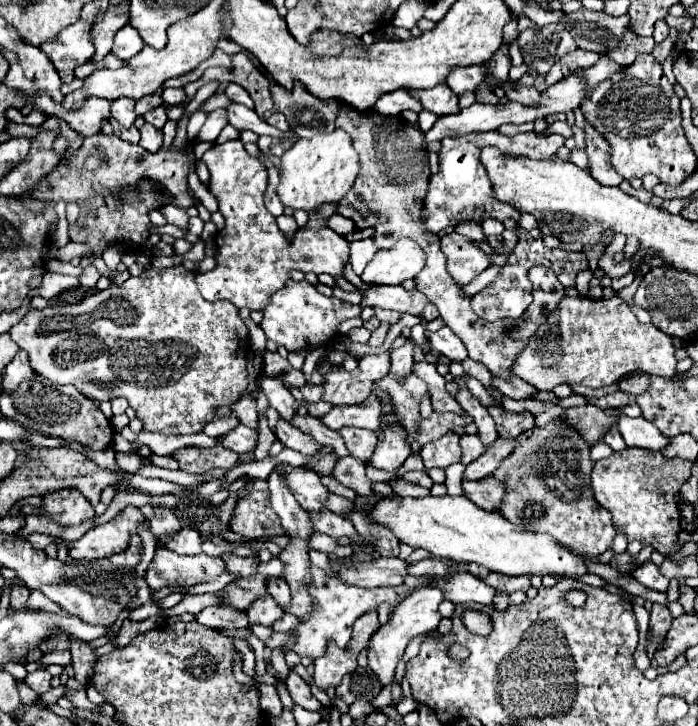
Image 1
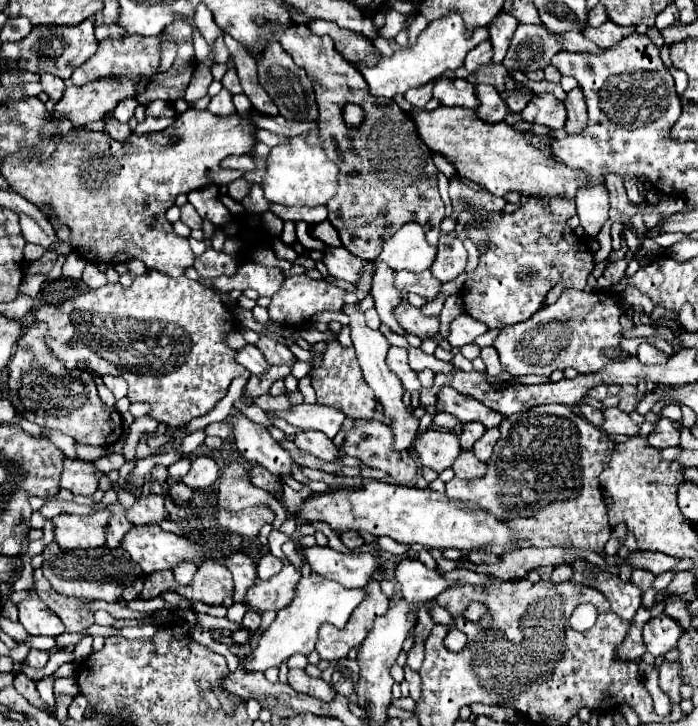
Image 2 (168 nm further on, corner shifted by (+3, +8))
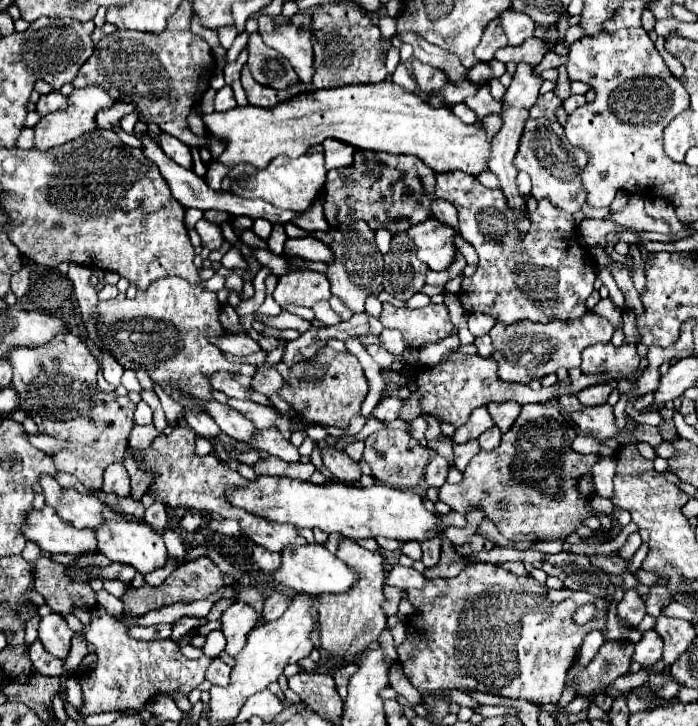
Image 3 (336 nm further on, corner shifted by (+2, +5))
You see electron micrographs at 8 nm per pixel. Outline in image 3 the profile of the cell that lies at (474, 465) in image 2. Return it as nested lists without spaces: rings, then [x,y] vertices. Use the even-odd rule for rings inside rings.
[[[473,440],[473,442],[465,442],[465,444],[453,444],[453,448],[455,448],[455,468],[463,472],[467,462],[479,452],[479,442]]]

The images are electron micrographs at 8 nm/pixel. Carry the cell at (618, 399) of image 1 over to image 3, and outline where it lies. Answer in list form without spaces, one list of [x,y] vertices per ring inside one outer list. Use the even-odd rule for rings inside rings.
[[[597,384],[597,386],[587,386],[585,390],[581,390],[577,394],[579,402],[583,406],[599,406],[599,404],[605,404],[609,394],[611,394],[611,386],[609,384]]]

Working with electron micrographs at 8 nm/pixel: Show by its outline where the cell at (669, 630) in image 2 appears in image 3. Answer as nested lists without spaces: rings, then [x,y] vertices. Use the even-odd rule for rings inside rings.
[[[649,630],[643,634],[643,638],[635,644],[633,660],[641,664],[641,668],[651,668],[663,652],[663,640],[655,630]]]

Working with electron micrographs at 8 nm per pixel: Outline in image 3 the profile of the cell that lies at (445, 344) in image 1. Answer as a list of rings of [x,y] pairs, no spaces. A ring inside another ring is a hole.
[[[471,314],[469,316],[469,330],[473,336],[483,336],[495,326],[495,322],[497,322],[497,318],[493,318],[489,314]]]

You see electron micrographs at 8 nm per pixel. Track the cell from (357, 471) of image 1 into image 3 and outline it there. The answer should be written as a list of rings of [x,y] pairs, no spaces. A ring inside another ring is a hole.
[[[277,428],[257,430],[257,434],[261,434],[261,438],[257,438],[257,442],[251,442],[249,444],[251,448],[263,450],[263,452],[273,454],[273,456],[277,456],[281,460],[287,460],[287,462],[297,462],[299,460],[297,448],[291,442],[287,442]]]

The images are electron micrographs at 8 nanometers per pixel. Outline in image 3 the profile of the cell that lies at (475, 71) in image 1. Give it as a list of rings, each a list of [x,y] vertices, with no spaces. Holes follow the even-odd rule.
[[[497,18],[493,22],[489,22],[489,26],[483,32],[483,38],[479,42],[479,46],[475,48],[475,56],[483,62],[491,62],[493,54],[497,48],[503,48],[505,42],[505,34],[501,30],[501,22],[497,22]]]

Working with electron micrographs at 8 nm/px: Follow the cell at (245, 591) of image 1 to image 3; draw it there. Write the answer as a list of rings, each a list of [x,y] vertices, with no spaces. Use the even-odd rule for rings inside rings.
[[[201,556],[201,558],[195,558],[191,562],[187,560],[185,564],[181,564],[161,586],[149,586],[149,584],[145,584],[143,588],[129,586],[127,592],[121,596],[121,602],[125,604],[123,614],[129,618],[139,618],[151,610],[157,610],[161,606],[169,606],[175,602],[189,603],[193,600],[203,600],[209,594],[213,594],[215,590],[219,590],[221,586],[223,586],[223,574],[221,574],[219,566],[211,558]]]

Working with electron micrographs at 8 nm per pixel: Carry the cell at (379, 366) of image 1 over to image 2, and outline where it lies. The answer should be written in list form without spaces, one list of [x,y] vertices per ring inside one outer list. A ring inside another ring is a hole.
[[[328,341],[328,349],[324,351],[324,361],[318,369],[312,369],[312,387],[316,389],[316,403],[332,405],[346,413],[346,417],[354,419],[376,419],[388,425],[388,418],[383,412],[374,411],[374,395],[372,389],[364,383],[362,371],[354,353],[354,347],[342,347],[338,341]]]

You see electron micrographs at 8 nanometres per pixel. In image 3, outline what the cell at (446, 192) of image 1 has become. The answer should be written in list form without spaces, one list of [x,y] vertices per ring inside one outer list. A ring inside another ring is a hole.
[[[507,10],[505,14],[501,14],[501,26],[505,30],[505,36],[509,38],[509,44],[511,46],[517,46],[521,42],[525,42],[527,38],[533,36],[533,30],[535,30],[535,22],[521,14],[521,12],[513,12],[513,10]]]

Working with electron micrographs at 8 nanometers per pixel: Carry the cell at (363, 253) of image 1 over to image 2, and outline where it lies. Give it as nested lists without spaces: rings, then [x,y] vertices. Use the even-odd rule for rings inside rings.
[[[324,221],[324,223],[318,223],[318,225],[314,227],[312,235],[314,235],[316,239],[324,241],[324,243],[326,243],[326,245],[330,245],[330,247],[342,247],[342,243],[340,243],[340,237],[336,235],[336,229],[334,229],[334,227],[332,227],[328,221]]]

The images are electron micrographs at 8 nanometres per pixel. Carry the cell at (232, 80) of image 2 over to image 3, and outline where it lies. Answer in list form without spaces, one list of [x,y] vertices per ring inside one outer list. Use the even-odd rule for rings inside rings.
[[[243,48],[241,50],[241,54],[237,56],[237,60],[233,60],[233,62],[227,62],[227,66],[225,66],[225,82],[227,84],[231,84],[233,80],[239,80],[239,72],[241,72],[241,68],[245,66],[245,62],[247,62],[247,50]]]

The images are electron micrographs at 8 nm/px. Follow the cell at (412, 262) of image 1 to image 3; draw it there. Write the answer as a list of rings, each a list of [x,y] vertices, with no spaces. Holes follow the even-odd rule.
[[[427,218],[425,222],[411,226],[409,236],[419,246],[419,260],[423,260],[431,270],[445,270],[449,262],[453,262],[453,254],[459,254],[459,248],[455,246],[457,230],[437,218]]]

